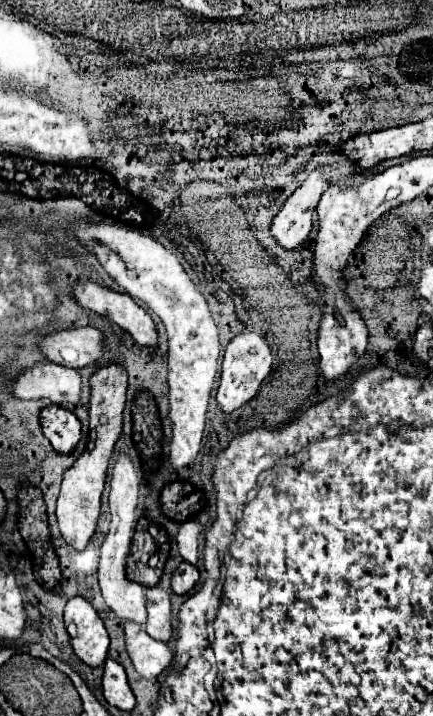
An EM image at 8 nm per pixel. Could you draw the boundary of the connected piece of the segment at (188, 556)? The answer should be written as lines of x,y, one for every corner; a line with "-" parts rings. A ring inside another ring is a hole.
188,520
180,526
178,530
178,548
180,548
180,556
190,562
190,564
198,564
198,544
200,544
200,532
202,532
202,524
198,520

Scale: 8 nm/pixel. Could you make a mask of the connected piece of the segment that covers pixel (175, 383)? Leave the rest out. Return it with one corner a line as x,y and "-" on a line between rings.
80,222
78,228
78,238
92,248
98,254
100,264
106,268
106,272
132,296
148,304
152,312
156,312
168,332
168,386
170,386
170,420
174,428
172,436
172,446
170,446
170,460
174,468
184,468
194,462
198,450
200,450
200,440
204,432
204,414
208,410
208,400
210,392
214,388
214,378
218,370
218,356
220,356
220,340
218,340
218,326
214,322
214,316
210,312
210,306
206,298
196,290
194,282
178,262
178,258
166,250
162,244
152,240
150,236
138,234
136,230
126,230
118,226
88,226

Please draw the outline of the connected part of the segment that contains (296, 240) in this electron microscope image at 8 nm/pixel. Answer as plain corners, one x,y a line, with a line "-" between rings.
330,164
314,168
310,176
304,180
304,184
296,188
296,192
284,202
282,210
274,216
270,232
282,248
292,250
308,238
312,230
318,198
328,188
330,176
334,172
336,168
332,168

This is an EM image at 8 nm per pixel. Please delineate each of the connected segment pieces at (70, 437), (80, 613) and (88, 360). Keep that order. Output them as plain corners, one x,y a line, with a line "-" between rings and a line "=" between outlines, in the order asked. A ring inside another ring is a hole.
52,404
40,412
40,422
44,436
50,440
54,450
68,454
76,448
82,424
70,410
=
80,596
68,600
64,622
76,624
76,636
70,640
76,656
88,666
100,666
108,656
110,638
94,606
=
76,328
46,336
40,340
40,348
54,364
84,368
100,362
104,354
104,336
98,328

